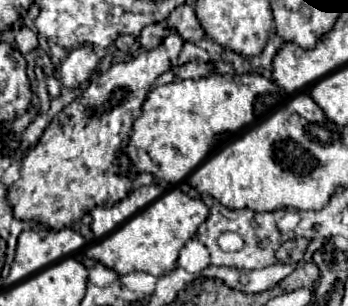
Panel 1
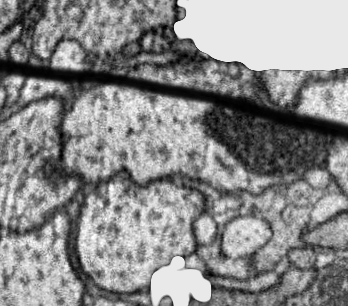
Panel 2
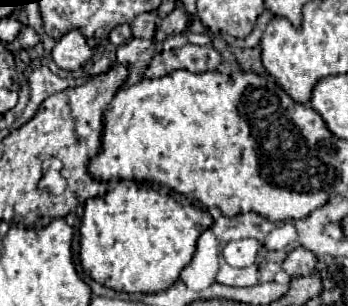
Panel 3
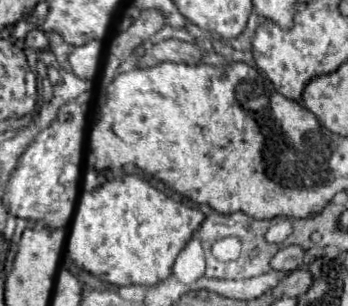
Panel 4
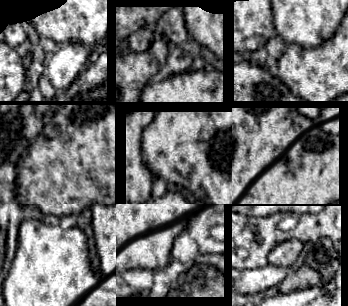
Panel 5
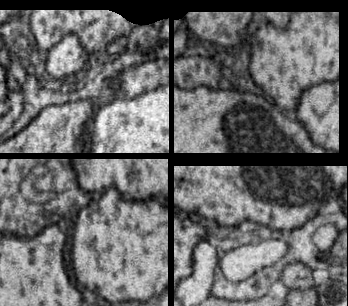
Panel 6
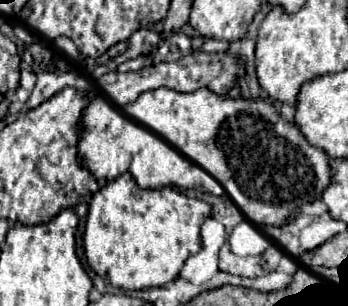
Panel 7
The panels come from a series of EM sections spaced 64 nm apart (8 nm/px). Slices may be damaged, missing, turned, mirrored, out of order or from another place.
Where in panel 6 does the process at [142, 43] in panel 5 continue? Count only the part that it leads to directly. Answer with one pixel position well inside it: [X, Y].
[143, 37]

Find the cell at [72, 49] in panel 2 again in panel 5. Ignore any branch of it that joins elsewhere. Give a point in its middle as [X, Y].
[66, 64]

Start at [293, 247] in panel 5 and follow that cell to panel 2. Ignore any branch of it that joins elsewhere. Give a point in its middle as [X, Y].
[301, 257]

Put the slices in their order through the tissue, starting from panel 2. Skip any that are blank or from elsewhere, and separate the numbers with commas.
2, 7, 6, 3, 4, 1, 5

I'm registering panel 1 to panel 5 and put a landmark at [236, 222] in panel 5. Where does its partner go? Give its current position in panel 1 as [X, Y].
[244, 219]

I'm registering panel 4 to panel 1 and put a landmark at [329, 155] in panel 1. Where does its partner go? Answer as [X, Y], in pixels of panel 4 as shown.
[330, 165]

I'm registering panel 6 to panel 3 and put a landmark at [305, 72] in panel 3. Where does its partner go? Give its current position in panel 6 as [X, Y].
[295, 84]

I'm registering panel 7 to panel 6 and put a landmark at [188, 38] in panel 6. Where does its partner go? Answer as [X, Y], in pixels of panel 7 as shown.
[192, 35]

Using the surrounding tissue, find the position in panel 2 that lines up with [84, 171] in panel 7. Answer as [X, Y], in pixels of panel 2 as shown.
[77, 169]

